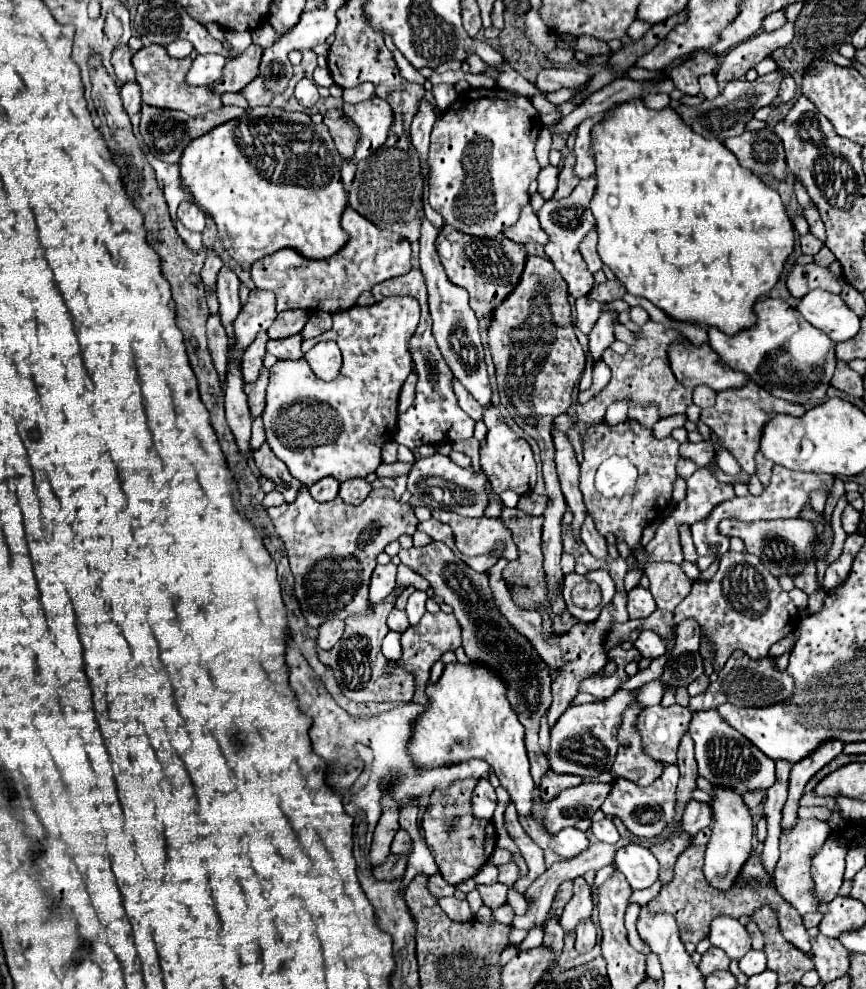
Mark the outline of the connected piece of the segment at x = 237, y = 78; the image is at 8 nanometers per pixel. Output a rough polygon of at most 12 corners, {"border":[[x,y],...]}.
{"border":[[251,44],[225,64],[211,88],[239,92],[259,76],[263,50]]}

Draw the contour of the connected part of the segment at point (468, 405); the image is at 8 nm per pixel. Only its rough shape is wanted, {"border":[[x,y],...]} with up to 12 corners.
{"border":[[453,380],[459,406],[475,420],[483,420],[483,408]]}

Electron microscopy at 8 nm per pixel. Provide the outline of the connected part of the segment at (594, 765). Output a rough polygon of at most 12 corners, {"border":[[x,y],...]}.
{"border":[[663,684],[569,708],[551,730],[551,770],[609,772],[625,706],[661,702]]}

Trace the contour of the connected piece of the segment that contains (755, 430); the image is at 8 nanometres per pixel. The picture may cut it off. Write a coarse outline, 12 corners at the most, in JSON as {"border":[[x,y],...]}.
{"border":[[749,382],[717,394],[701,422],[729,450],[741,474],[709,464],[719,482],[745,482],[767,422],[805,408],[769,396]]}

